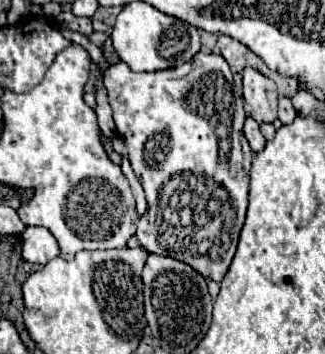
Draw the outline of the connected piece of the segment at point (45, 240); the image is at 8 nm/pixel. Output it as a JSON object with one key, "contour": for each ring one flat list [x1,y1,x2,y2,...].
{"contour":[[27,227,23,231,23,259,29,263,45,265,59,255,57,239,45,227]]}

